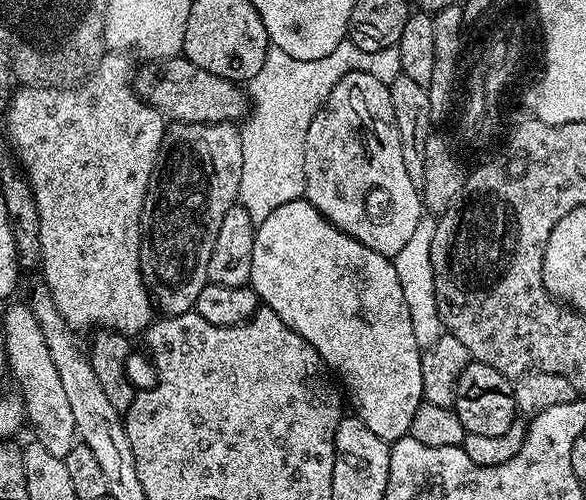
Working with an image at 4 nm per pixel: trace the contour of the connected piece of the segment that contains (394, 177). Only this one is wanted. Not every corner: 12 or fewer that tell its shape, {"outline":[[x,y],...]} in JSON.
{"outline":[[349,71],[307,129],[304,198],[397,255],[423,216],[389,84]]}

